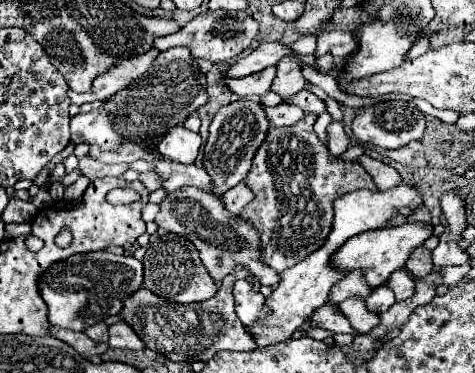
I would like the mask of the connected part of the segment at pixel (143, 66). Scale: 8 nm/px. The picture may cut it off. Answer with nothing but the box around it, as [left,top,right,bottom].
[68,50,158,106]

